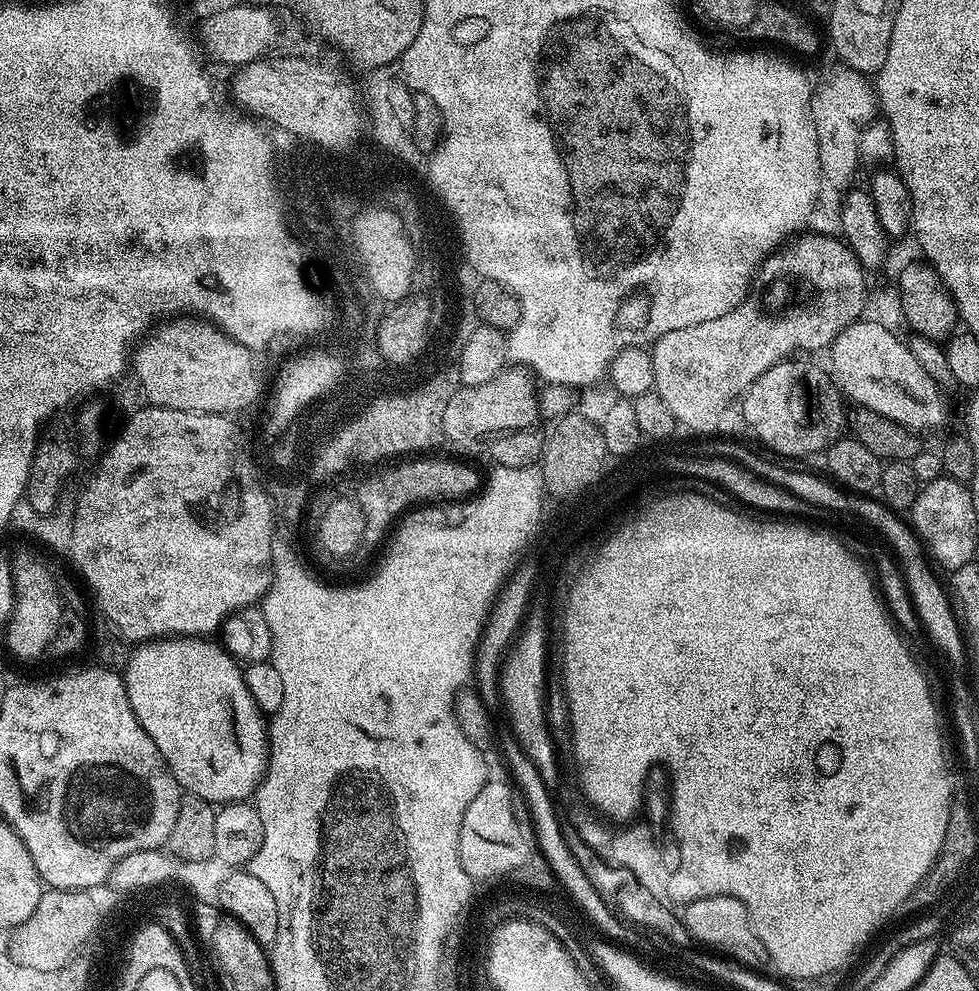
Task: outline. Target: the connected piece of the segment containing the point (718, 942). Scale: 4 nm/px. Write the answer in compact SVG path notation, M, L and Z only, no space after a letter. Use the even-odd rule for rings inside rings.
M711 896L695 900L683 909L682 919L689 937L705 944L706 949L724 958L731 958L753 970L764 970L770 961L766 946L762 946L759 931L752 923L752 914L744 901L733 896Z

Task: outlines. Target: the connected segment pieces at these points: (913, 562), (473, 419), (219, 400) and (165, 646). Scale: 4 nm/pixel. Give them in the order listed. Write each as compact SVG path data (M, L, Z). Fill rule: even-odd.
M800 470L800 478L798 484L796 484L796 489L794 489L794 495L800 492L797 497L799 500L803 500L805 496L808 496L805 502L810 506L816 505L820 508L830 508L833 513L838 514L840 509L848 508L852 506L855 508L856 514L859 519L866 516L868 520L872 520L873 524L879 525L887 536L891 537L893 544L899 549L899 556L902 557L900 565L907 565L908 580L911 580L912 586L912 597L910 598L911 607L914 609L914 614L916 610L915 619L919 622L926 622L928 629L931 629L931 633L934 634L934 638L931 643L935 645L937 649L946 648L948 656L954 658L956 655L961 655L962 652L962 637L960 635L960 626L956 619L955 611L950 603L949 593L946 591L945 585L942 580L932 573L933 565L930 563L929 557L926 555L926 549L920 542L920 537L916 535L915 531L907 523L904 524L895 516L897 514L887 503L881 502L879 500L870 500L865 503L862 499L853 501L852 503L845 500L847 491L844 491L841 496L836 496L836 493L840 490L832 492L835 483L832 483L829 488L824 488L823 475L818 474L815 476L810 470Z
M505 367L503 372L490 378L490 382L482 382L482 386L461 392L450 403L449 411L453 439L466 449L468 456L483 454L501 468L520 468L534 462L539 434L544 428L538 380L529 369Z
M168 324L168 328L160 328L148 344L143 344L131 354L131 367L134 369L134 380L140 383L149 405L170 410L186 410L187 412L218 412L236 414L248 408L256 400L260 392L258 376L248 376L248 356L244 356L244 348L236 348L232 340L224 340L220 332L212 332L212 328L204 328L204 324Z
M169 636L159 640L150 640L141 643L131 649L131 656L128 664L122 669L126 694L130 698L130 706L134 710L134 718L150 734L154 746L162 754L166 766L174 774L174 778L179 782L181 789L185 793L202 798L206 803L213 806L223 806L226 804L239 804L255 797L256 789L260 786L260 781L264 779L266 765L268 762L268 729L266 727L265 713L260 711L260 707L250 698L250 690L246 690L244 673L241 665L226 651L215 639L201 638L198 636Z

